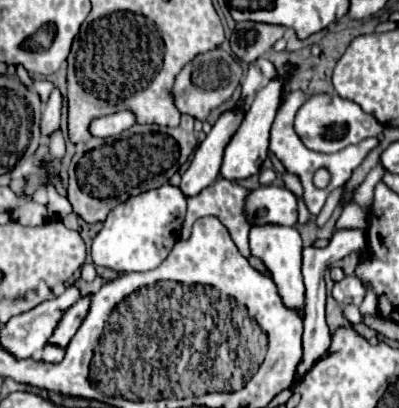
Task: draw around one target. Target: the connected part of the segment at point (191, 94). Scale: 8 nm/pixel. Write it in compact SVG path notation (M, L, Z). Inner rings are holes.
M219 47L197 55L175 77L175 85L173 85L175 107L179 109L179 113L187 113L199 121L205 121L205 117L209 115L211 109L219 107L233 95L233 91L241 83L241 73L243 71L241 71L239 61L233 55L221 51Z

